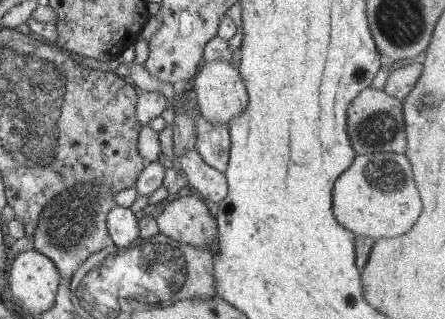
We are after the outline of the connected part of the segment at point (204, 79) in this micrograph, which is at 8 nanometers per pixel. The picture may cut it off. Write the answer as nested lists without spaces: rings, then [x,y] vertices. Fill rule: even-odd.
[[[216,60],[214,63],[202,64],[193,76],[191,86],[200,114],[212,125],[222,125],[229,130],[230,122],[247,108],[248,92],[245,83],[240,71],[233,68],[229,61]]]

